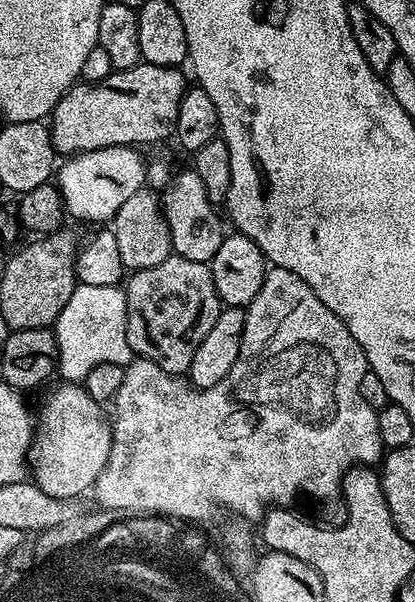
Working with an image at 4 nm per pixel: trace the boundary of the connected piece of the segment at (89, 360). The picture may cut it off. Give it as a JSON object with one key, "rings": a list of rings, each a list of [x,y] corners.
{"rings":[[[77,282],[76,288],[54,324],[58,345],[58,375],[64,381],[83,381],[94,365],[113,363],[119,367],[132,362],[134,353],[126,337],[128,296],[120,285],[86,285]]]}

